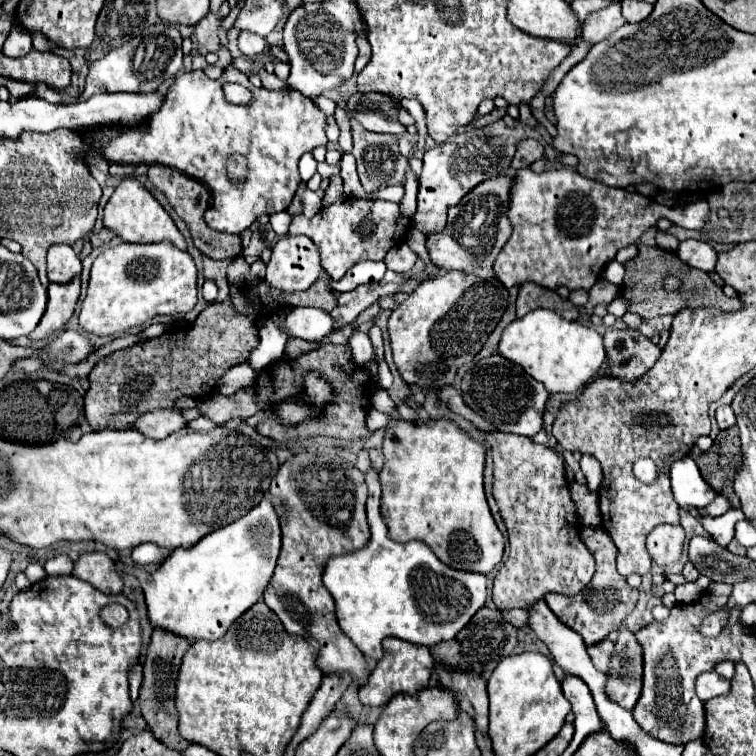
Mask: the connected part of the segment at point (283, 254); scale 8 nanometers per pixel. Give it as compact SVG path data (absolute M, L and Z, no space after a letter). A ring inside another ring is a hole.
M285 236L273 248L273 256L267 266L265 282L271 288L271 298L277 302L283 294L307 290L321 278L321 274L323 274L323 266L321 266L319 250L313 244L313 240L309 240L307 236Z

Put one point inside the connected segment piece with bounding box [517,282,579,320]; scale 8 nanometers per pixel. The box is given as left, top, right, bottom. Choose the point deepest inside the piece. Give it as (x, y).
(531, 296)

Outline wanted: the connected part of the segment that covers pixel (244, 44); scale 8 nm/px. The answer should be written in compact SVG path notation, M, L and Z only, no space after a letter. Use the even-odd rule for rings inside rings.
M241 32L239 34L239 50L245 54L245 56L255 56L255 54L261 54L265 48L265 38L261 38L259 34L253 34L253 32Z

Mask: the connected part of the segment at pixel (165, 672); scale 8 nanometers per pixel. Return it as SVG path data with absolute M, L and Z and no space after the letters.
M155 630L151 644L147 648L145 662L143 662L143 684L141 684L141 692L139 692L141 714L147 720L153 736L173 750L185 750L189 746L189 742L185 738L181 738L181 734L177 730L179 714L175 708L175 684L177 684L181 658L187 652L187 648L189 648L189 642L185 638L173 636L163 630Z

